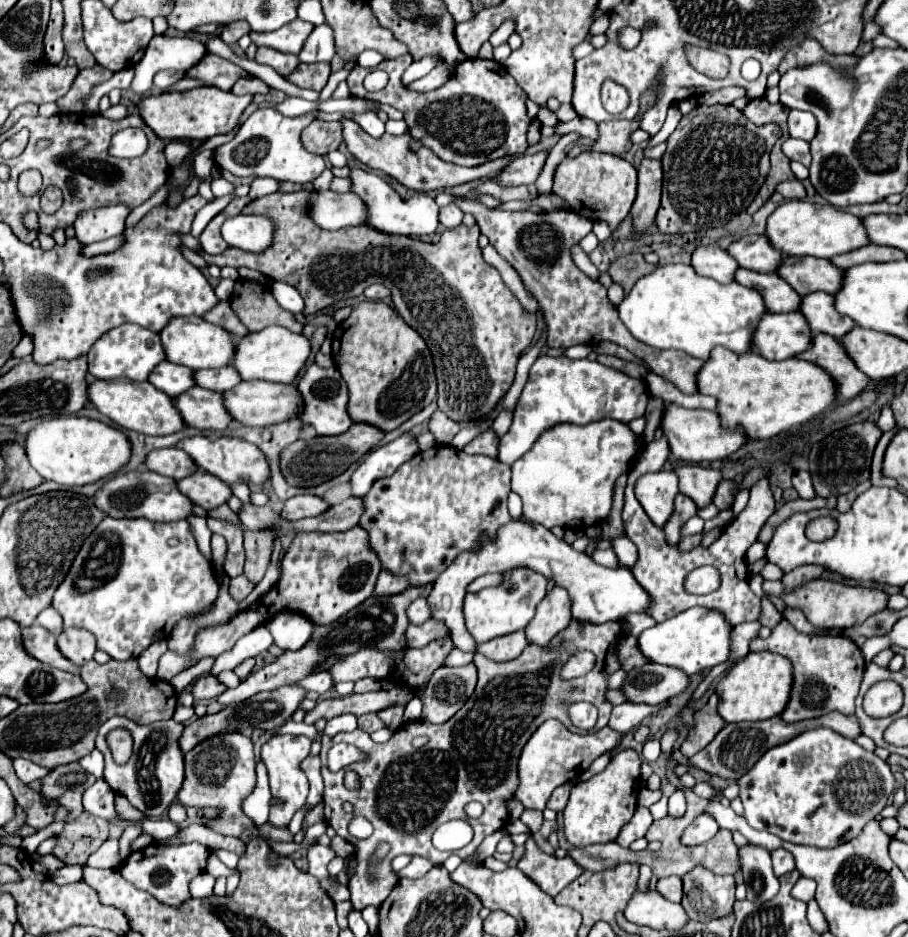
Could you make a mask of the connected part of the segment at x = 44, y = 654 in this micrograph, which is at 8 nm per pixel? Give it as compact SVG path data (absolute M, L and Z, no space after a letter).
M33 624L29 628L23 628L23 644L25 650L35 656L37 660L51 664L53 668L71 672L71 674L79 674L81 668L77 664L69 664L69 658L61 656L61 652L57 652L57 640L55 634Z

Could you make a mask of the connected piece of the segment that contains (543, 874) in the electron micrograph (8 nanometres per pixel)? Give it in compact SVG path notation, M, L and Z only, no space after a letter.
M510 818L505 829L511 835L515 835L515 827L518 827L519 833L528 834L527 841L525 842L527 852L519 860L517 868L521 872L525 872L533 882L537 882L545 892L549 892L551 896L555 896L569 882L577 880L577 876L581 876L581 870L583 868L575 860L571 860L569 856L565 856L561 860L559 858L553 858L553 856L547 856L545 852L541 852L537 848L530 829L520 819Z

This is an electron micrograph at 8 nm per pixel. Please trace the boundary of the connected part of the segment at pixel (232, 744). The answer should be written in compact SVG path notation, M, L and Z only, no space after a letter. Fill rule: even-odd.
M239 732L217 734L211 740L203 740L191 752L185 754L185 782L181 786L181 792L177 794L177 800L183 806L215 808L219 814L209 824L209 828L225 836L241 836L241 828L255 828L253 820L243 812L243 800L253 792L255 784L257 776L255 776L255 754L251 740ZM221 764L233 764L223 778L219 776ZM217 780L223 782L217 784Z

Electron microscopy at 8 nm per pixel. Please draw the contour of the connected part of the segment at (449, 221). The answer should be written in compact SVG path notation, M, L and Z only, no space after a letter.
M455 204L441 208L439 222L441 222L445 228L455 228L455 226L459 226L459 224L463 222L463 212L461 212L461 208L457 208Z

